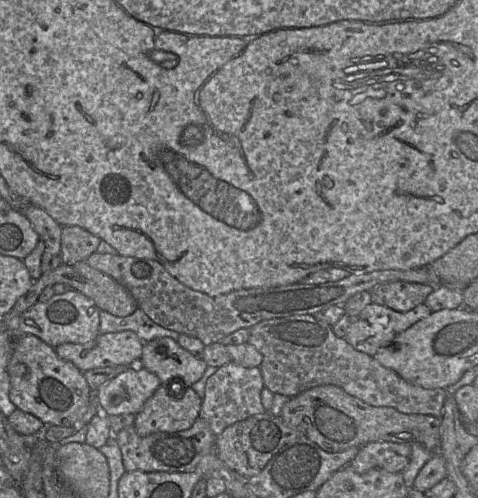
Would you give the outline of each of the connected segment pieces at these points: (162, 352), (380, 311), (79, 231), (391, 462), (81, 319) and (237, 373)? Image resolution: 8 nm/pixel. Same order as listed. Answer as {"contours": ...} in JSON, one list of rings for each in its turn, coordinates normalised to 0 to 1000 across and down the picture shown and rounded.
{"contours":[[[[354,677],[303,687],[287,733],[322,749],[349,777],[362,765],[372,785],[416,765],[435,737],[423,719],[408,717]]],[[[778,606],[747,637],[734,641],[720,681],[741,701],[780,717],[793,699],[812,693],[833,671],[902,629],[889,608],[858,624],[833,627]]],[[[130,454],[128,520],[136,532],[180,522],[195,510],[211,480],[165,454]]],[[[774,888],[753,898],[747,914],[726,936],[749,952],[762,952],[782,940],[839,950],[854,934],[858,914],[860,890]]],[[[157,580],[115,590],[98,606],[75,606],[40,635],[40,665],[67,671],[115,699],[132,689],[178,691],[201,679],[209,657],[209,618]]],[[[487,725],[458,737],[429,773],[416,839],[427,841],[444,867],[456,876],[471,859],[529,833],[554,825],[546,807],[546,785],[552,767],[544,737],[510,737]]]]}

